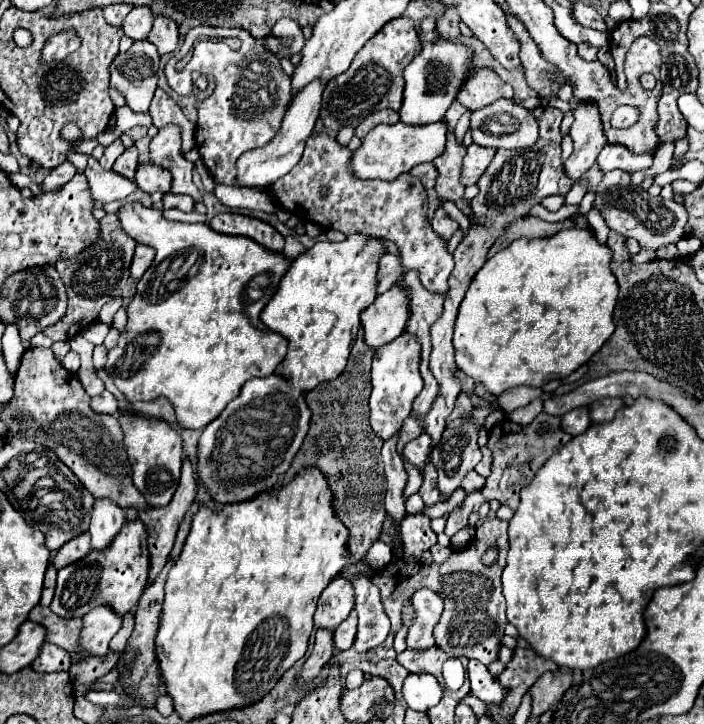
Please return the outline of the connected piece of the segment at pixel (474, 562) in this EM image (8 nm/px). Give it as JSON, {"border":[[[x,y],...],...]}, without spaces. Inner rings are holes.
{"border":[[[488,515],[488,519],[484,519],[482,525],[476,527],[476,535],[468,543],[468,547],[452,551],[452,555],[442,565],[422,565],[394,559],[386,565],[382,573],[374,575],[372,583],[380,589],[382,605],[392,621],[392,633],[396,635],[402,629],[402,607],[408,603],[414,591],[418,591],[420,587],[428,587],[438,595],[446,595],[442,597],[444,613],[434,627],[436,645],[452,657],[478,659],[484,665],[496,661],[506,623],[506,601],[502,595],[501,575],[509,550],[508,527],[508,521]],[[492,547],[498,551],[498,561],[494,565],[484,565],[482,557]]]}

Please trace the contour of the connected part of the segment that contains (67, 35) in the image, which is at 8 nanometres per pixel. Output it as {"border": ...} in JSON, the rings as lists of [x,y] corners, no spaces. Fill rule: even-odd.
{"border":[[[60,31],[56,35],[52,35],[44,47],[42,47],[42,55],[40,55],[40,63],[56,63],[56,61],[64,61],[70,53],[74,53],[80,47],[80,37],[76,35],[76,31]]]}

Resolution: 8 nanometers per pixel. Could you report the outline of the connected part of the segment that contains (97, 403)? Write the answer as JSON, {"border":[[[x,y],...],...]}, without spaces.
{"border":[[[104,391],[100,397],[92,399],[92,409],[96,413],[110,413],[110,415],[114,415],[114,413],[118,413],[118,401],[116,401],[116,397],[110,391]]]}

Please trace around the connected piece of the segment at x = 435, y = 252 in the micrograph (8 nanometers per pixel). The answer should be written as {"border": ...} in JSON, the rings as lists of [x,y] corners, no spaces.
{"border":[[[320,131],[316,137],[306,141],[300,163],[278,179],[270,187],[270,193],[282,209],[290,211],[298,219],[320,227],[334,227],[344,235],[368,233],[394,241],[400,249],[404,267],[420,271],[420,281],[428,291],[446,293],[454,259],[446,249],[444,239],[440,239],[430,227],[426,217],[426,191],[420,179],[404,173],[392,181],[360,181],[350,173],[348,159],[350,151],[338,145],[326,131]]]}

